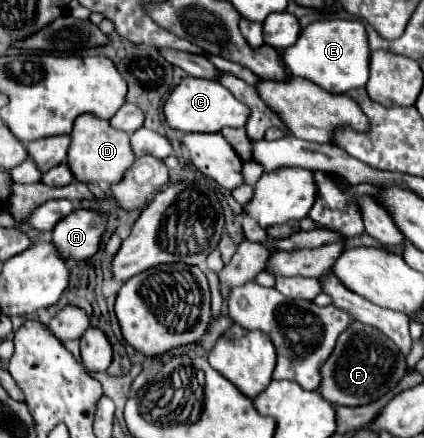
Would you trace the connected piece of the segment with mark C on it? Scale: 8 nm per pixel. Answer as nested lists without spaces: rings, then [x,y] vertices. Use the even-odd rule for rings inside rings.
[[[184,77],[164,103],[166,123],[172,129],[184,133],[214,133],[222,127],[244,127],[248,113],[248,107],[240,103],[234,95],[230,95],[230,91],[226,91],[226,87],[222,87],[220,83],[194,77]]]

